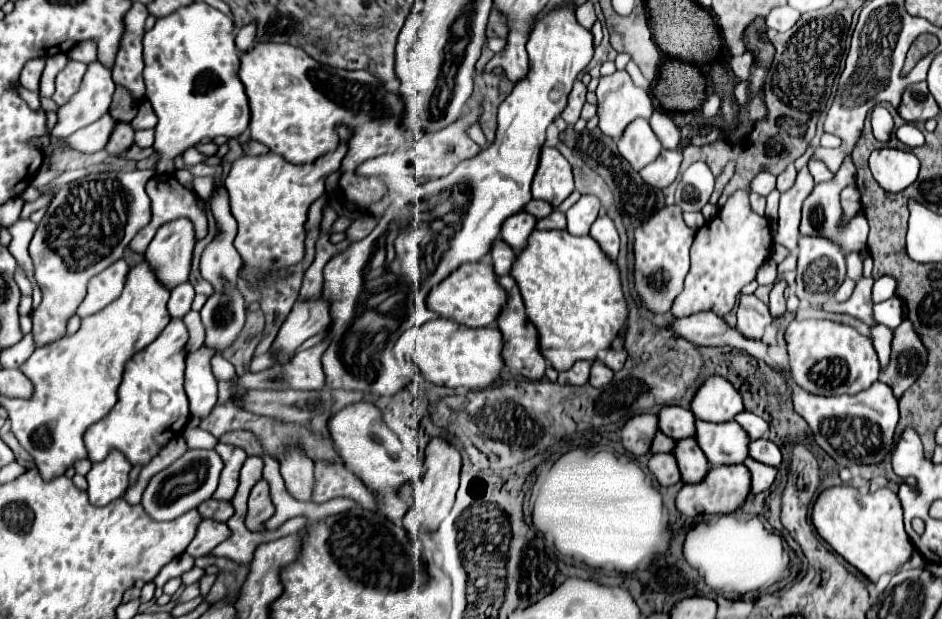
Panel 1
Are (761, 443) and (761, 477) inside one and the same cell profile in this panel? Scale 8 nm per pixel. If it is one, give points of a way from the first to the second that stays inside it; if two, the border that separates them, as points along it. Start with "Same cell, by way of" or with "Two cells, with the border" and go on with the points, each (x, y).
Two cells, with the border (748, 457), (753, 458), (754, 460), (761, 462), (762, 464), (768, 464), (768, 466), (773, 466), (778, 469)

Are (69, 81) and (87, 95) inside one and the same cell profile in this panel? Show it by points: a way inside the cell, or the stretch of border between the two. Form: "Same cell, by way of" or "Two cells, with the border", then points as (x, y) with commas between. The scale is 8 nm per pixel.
Two cells, with the border (57, 107), (60, 107), (62, 106), (62, 104), (68, 102), (68, 100), (80, 89), (84, 74), (87, 70), (87, 65)

